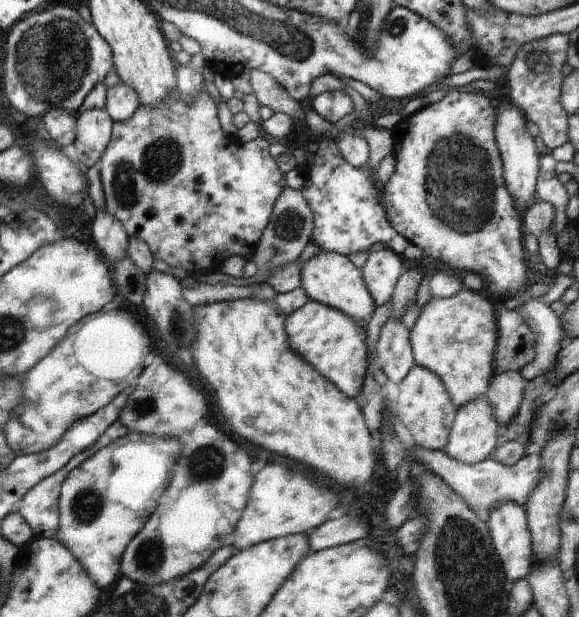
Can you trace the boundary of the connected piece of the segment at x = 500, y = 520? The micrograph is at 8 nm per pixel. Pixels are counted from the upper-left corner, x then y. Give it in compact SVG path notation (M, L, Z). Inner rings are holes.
M501 503L488 516L490 537L503 563L504 574L509 584L514 584L521 579L526 579L534 562L534 552L531 546L531 533L528 529L528 520L524 508L518 504Z

